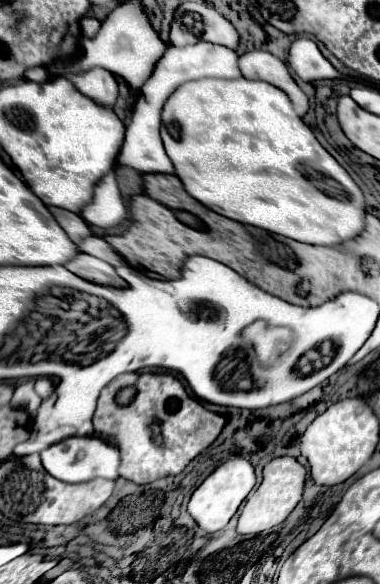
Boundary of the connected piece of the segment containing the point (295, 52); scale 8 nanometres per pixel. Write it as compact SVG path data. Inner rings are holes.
M297 38L289 50L289 62L297 76L305 82L313 80L333 80L333 66L321 54L317 44L311 38Z

